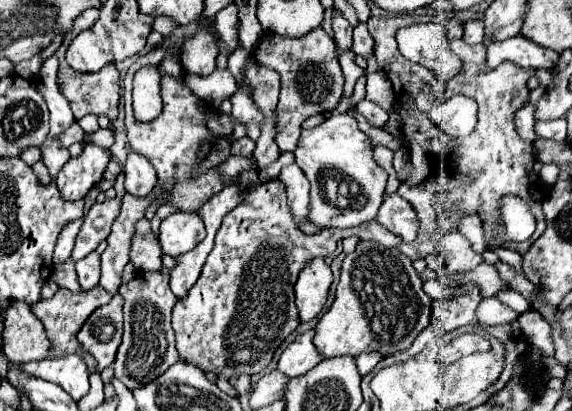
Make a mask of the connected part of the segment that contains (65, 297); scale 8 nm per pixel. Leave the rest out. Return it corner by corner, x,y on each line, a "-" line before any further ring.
97,285
95,289
83,291
83,293
71,293
69,289
59,289
51,299
35,303
35,305
33,305
33,313
35,313
35,317
43,323
45,333
47,333
47,339
49,339
49,343
51,343
47,359
65,357
65,355
75,353
75,355
79,355
79,357
83,357
83,359
87,361
87,369
91,369
91,373
93,373
93,371
95,371
95,359
93,359
87,351
81,349
81,345
79,345
79,341
77,341
77,333
79,333
79,329
83,327
83,323
87,321
87,317
89,317
95,309
107,305
109,301
111,301
111,295

